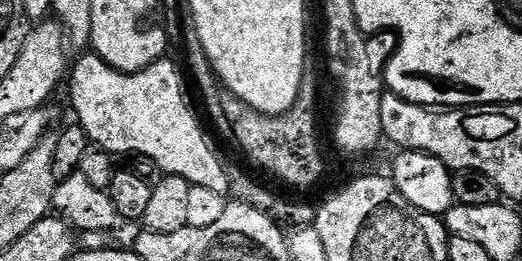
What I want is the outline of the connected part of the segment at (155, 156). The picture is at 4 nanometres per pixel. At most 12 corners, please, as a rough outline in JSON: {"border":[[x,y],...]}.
{"border":[[169,60],[70,66],[93,147],[228,194],[228,166]]}

